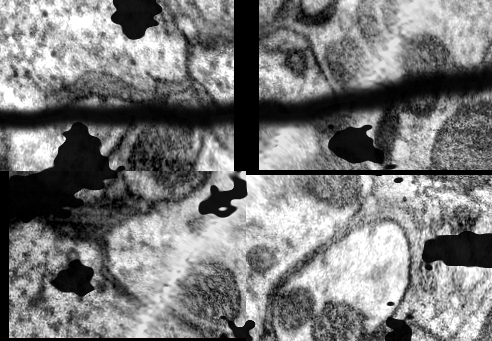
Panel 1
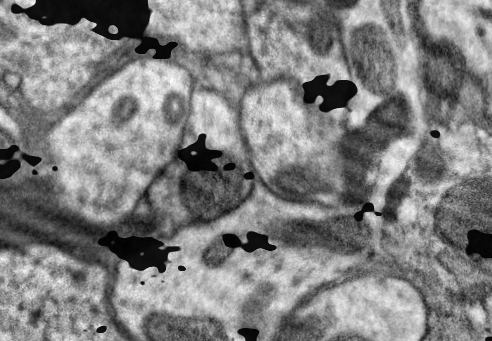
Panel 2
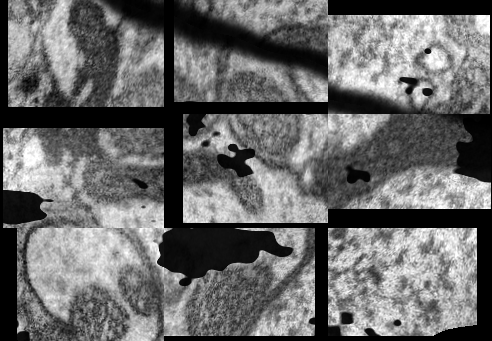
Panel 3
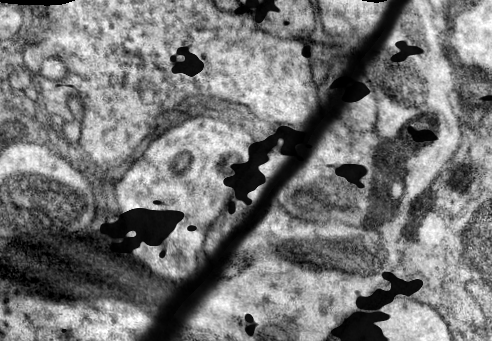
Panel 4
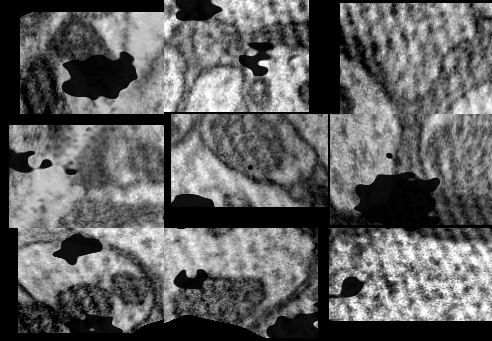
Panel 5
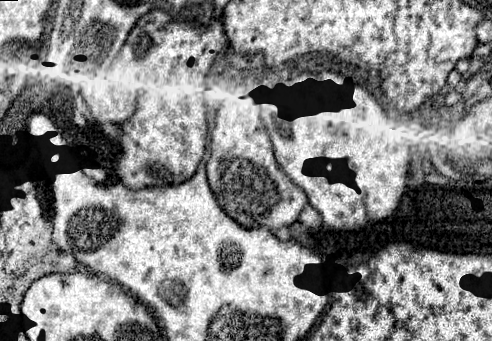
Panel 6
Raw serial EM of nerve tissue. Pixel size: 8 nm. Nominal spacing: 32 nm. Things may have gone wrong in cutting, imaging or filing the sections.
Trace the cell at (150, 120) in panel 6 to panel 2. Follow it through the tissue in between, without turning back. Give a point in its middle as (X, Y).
(291, 152)

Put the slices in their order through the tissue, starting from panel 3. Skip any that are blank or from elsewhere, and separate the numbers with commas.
3, 4, 2, 5, 1, 6

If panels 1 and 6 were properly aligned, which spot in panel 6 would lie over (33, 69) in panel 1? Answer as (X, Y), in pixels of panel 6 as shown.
(383, 47)

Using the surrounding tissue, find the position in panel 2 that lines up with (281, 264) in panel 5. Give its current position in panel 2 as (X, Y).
(140, 292)

